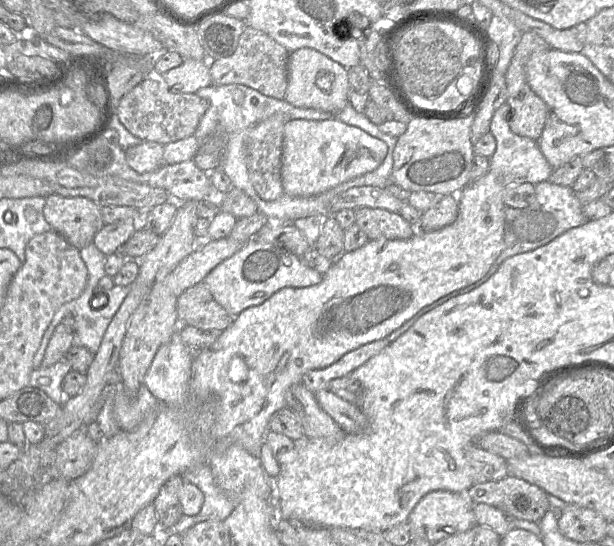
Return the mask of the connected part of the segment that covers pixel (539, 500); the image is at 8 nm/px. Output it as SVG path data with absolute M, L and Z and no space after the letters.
M514 476L473 485L468 494L474 504L489 504L521 520L539 522L550 510L546 491Z

